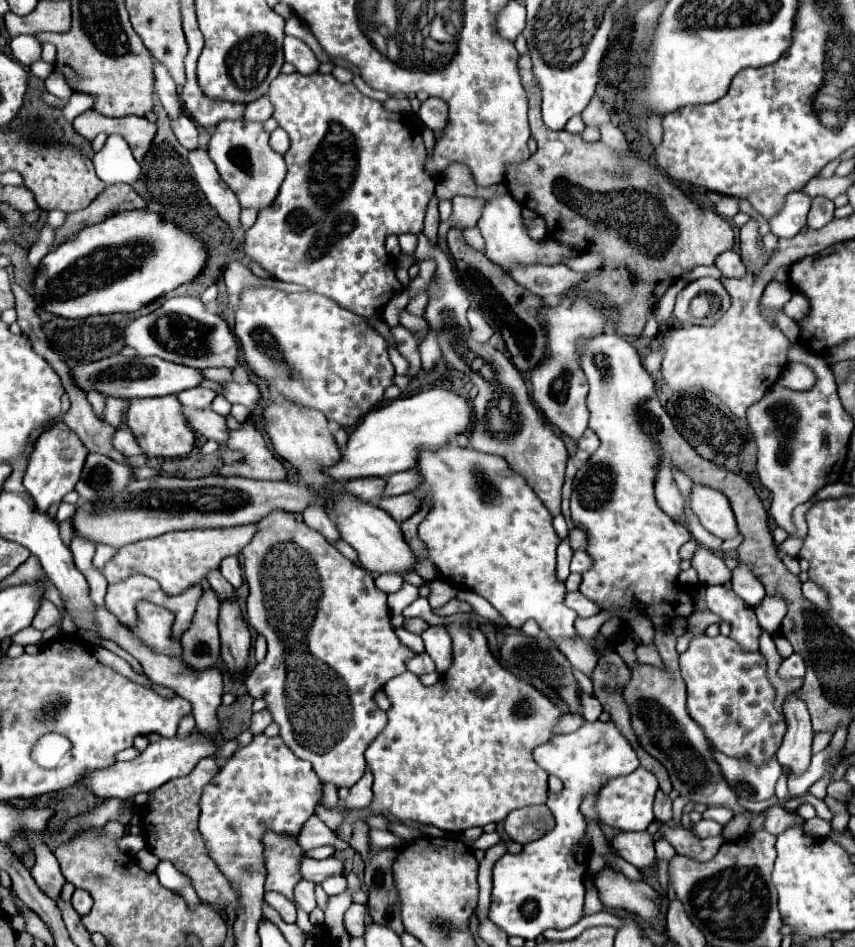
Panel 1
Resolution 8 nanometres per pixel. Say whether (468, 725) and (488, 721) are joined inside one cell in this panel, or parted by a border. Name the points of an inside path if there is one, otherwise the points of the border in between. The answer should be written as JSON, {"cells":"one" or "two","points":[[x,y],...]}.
{"cells":"one","points":[[478,722]]}

